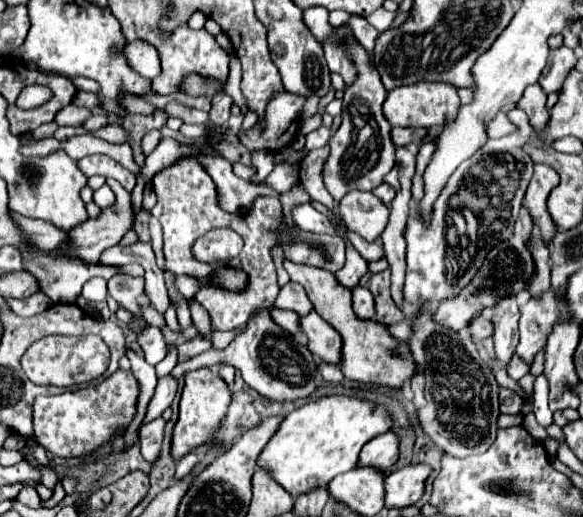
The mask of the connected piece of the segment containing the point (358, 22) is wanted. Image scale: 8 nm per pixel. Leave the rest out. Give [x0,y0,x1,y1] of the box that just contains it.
[348,17,379,67]

